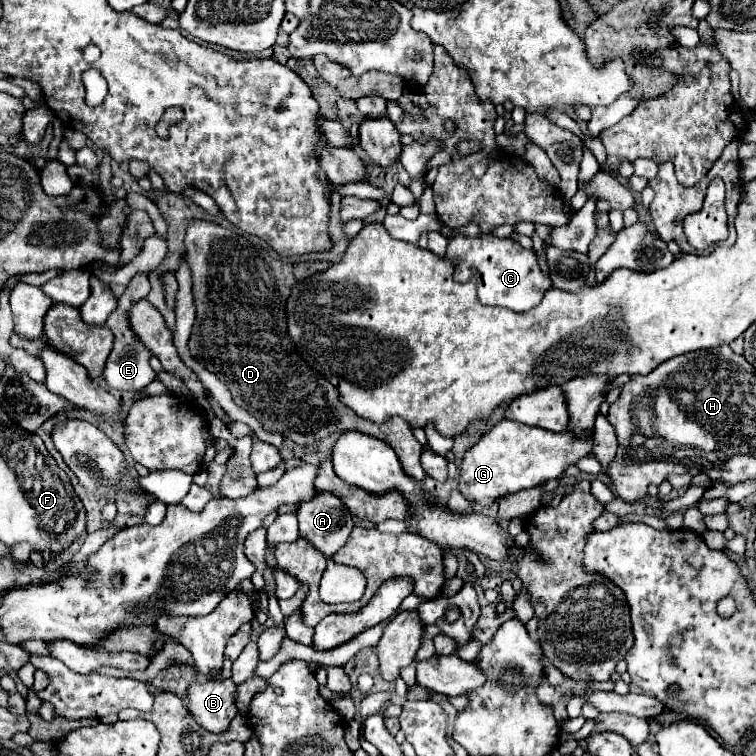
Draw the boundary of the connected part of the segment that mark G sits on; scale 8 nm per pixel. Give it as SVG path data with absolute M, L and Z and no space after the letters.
M503 419L465 453L459 475L459 491L471 501L491 505L495 499L507 493L517 493L521 489L543 485L551 479L561 479L567 467L575 465L581 457L589 457L593 447L593 433L575 435L571 429L553 433L541 427Z

